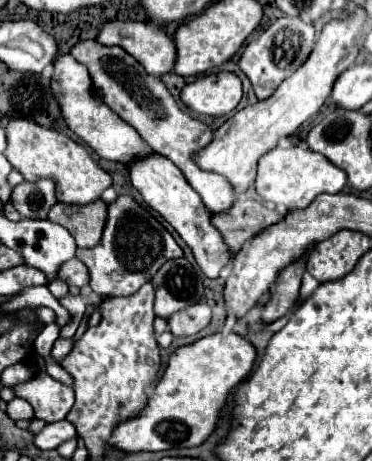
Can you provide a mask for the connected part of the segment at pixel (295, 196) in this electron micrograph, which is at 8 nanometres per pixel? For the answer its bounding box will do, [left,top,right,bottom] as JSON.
[256,147,346,209]

